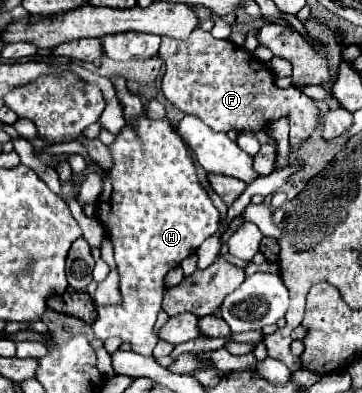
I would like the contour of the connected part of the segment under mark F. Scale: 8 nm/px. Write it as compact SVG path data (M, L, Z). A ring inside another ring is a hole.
M195 29L189 39L163 39L159 55L163 57L167 71L163 77L163 93L165 97L179 107L181 111L199 117L205 125L209 125L213 131L229 131L231 127L235 127L237 131L255 131L261 143L273 143L267 135L267 123L279 117L289 117L291 121L291 147L299 147L299 143L303 143L313 129L319 123L319 109L315 107L313 99L309 99L307 95L303 95L297 87L287 87L287 89L279 89L273 83L273 75L269 73L267 65L257 61L251 53L247 53L243 47L221 39L215 39L211 33L203 31L203 29Z

